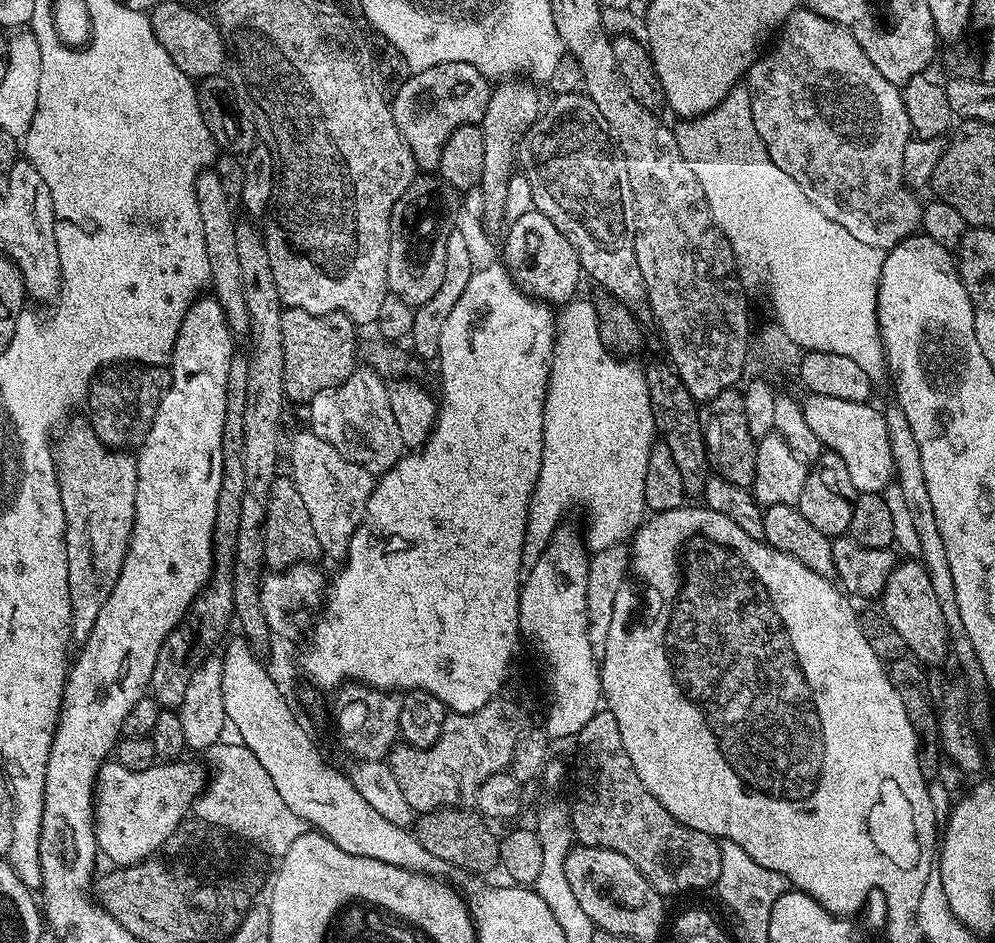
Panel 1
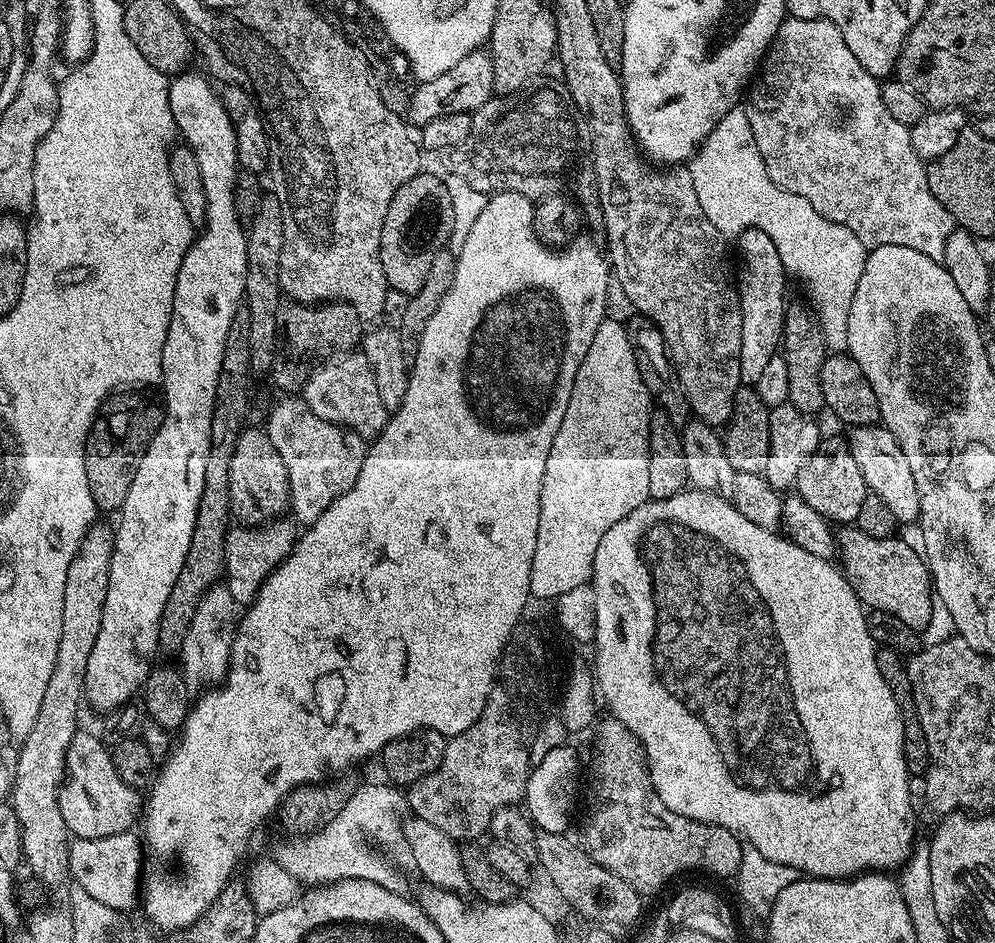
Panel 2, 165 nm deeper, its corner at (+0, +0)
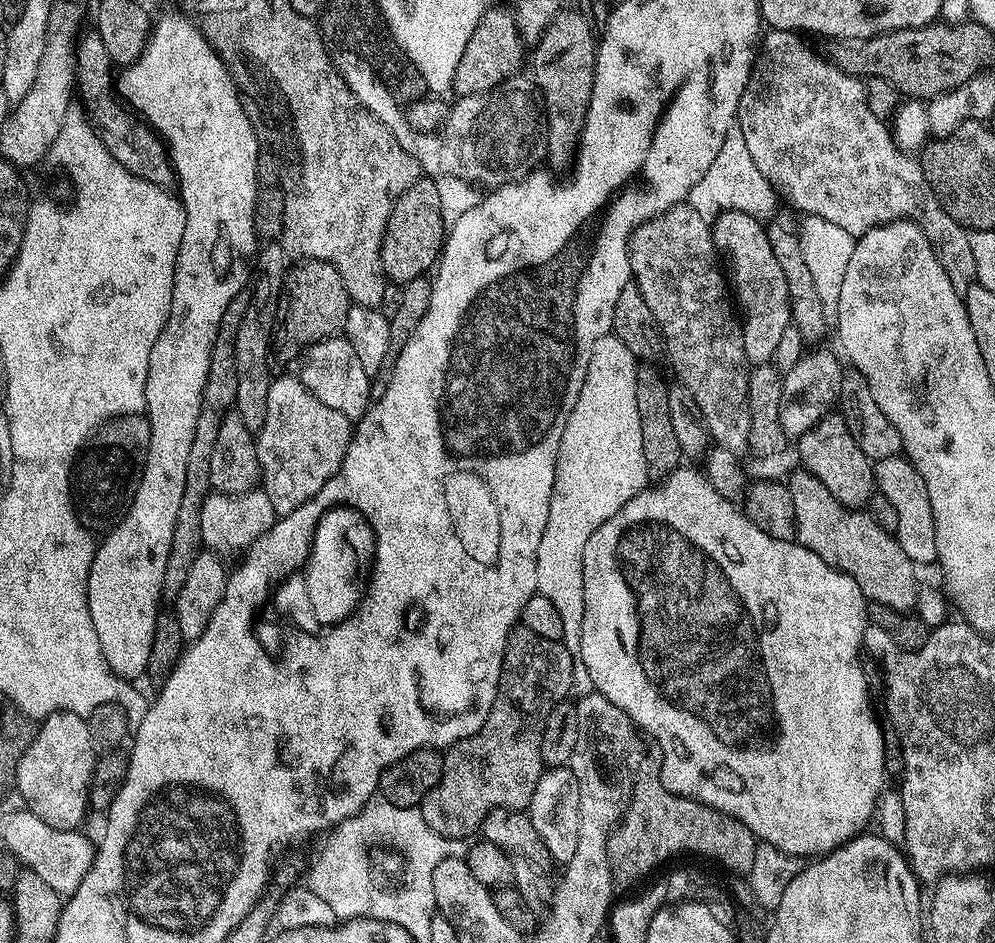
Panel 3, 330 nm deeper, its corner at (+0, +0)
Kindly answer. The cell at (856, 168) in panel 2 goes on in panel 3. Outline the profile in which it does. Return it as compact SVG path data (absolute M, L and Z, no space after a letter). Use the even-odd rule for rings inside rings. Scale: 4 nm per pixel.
M774 28L763 33L756 62L752 65L752 77L748 79L748 85L738 102L736 111L736 124L742 130L742 138L746 138L746 146L750 150L750 158L754 158L754 166L758 166L758 170L762 170L762 174L771 182L773 188L783 197L785 195L789 202L800 211L800 214L826 218L826 222L834 222L834 226L842 226L842 230L846 230L846 234L850 234L853 238L865 236L870 230L888 224L891 220L912 220L923 230L926 238L931 242L942 270L946 270L946 278L950 278L952 285L961 294L964 294L977 279L974 255L970 250L969 229L959 224L954 218L950 218L950 214L938 202L938 198L932 193L932 187L929 186L922 174L919 159L896 147L891 127L885 121L879 120L874 114L874 110L870 110L868 99L864 93L864 84L857 77L838 70L838 66L834 66L832 61L821 55L817 49L816 53L810 45L804 44L804 40L803 35L787 32L781 28Z

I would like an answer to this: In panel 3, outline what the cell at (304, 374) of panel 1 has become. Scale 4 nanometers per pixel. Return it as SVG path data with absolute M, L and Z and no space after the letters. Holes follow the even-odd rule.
M305 260L293 263L287 269L284 287L280 292L280 308L277 310L275 335L272 337L271 363L276 366L288 364L319 340L341 335L346 326L349 307L346 286L342 286L342 274L338 274L330 262Z

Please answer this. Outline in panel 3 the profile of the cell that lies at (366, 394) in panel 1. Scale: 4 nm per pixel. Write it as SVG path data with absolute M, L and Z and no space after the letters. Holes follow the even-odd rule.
M343 335L319 340L303 353L299 364L298 375L302 386L306 386L306 390L310 390L310 394L318 398L318 402L326 402L326 406L338 410L338 414L353 422L361 420L368 413L374 400L373 381L366 370L362 370L362 361L358 359L358 354L354 354L354 346L350 346Z

